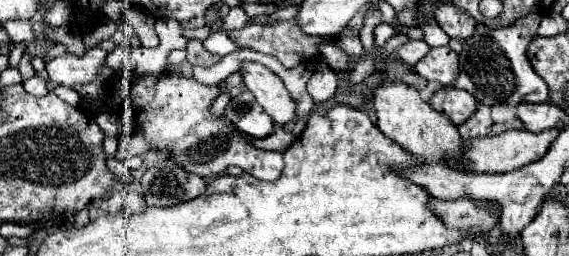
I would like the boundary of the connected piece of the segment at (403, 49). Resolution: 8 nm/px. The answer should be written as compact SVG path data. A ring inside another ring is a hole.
M410 39L408 43L400 45L396 53L398 53L398 57L400 57L404 63L416 65L416 63L424 57L426 49L430 49L430 47L428 47L424 41L414 41L414 39Z

